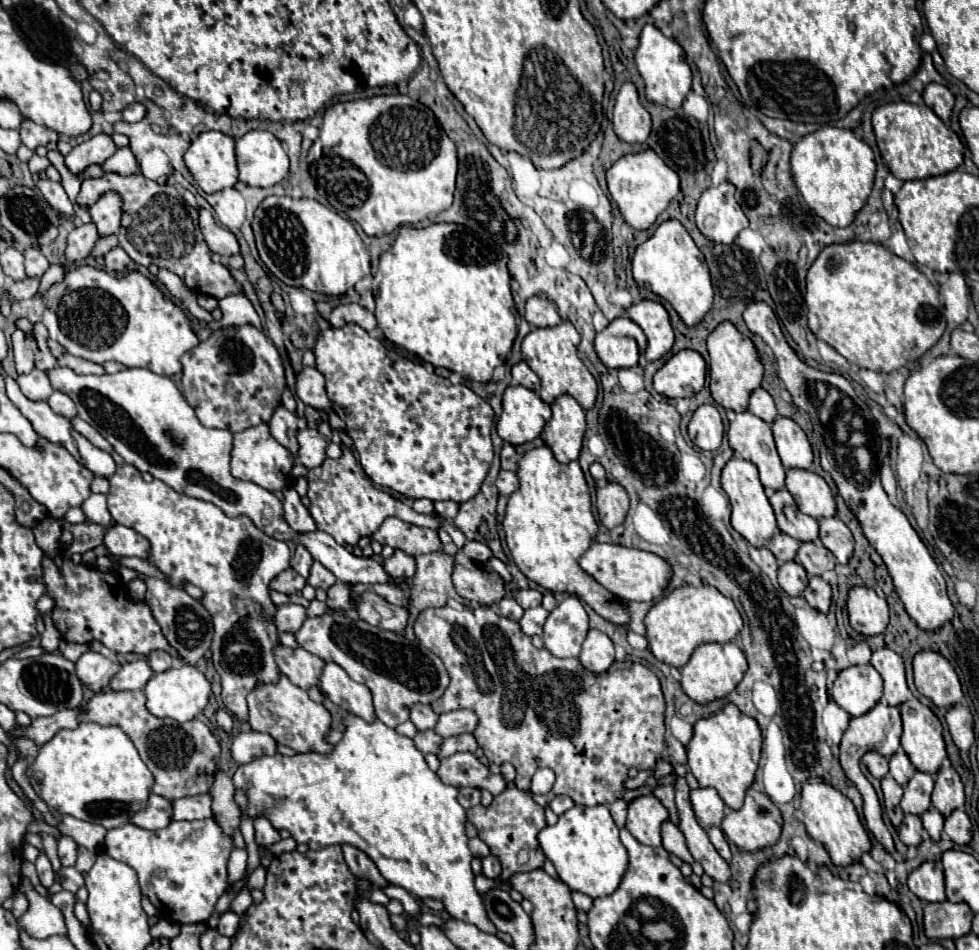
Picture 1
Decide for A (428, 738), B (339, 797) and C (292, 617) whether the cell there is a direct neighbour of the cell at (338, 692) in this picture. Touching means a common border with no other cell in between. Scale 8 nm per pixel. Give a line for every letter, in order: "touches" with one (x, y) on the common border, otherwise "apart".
A: apart
B: touches (362, 717)
C: apart

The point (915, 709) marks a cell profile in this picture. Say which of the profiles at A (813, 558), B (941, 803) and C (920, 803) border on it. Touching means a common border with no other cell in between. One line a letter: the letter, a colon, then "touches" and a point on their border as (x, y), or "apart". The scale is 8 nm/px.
A: apart
B: touches (940, 768)
C: touches (926, 772)

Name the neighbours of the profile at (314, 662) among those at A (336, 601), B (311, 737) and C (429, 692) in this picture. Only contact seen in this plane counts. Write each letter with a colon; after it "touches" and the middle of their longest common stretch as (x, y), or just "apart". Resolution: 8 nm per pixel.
A: apart
B: touches (292, 681)
C: touches (312, 653)

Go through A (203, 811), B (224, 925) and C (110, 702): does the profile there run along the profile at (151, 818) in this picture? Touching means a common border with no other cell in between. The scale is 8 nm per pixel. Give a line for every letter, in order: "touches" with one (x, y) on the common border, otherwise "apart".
A: touches (171, 809)
B: apart
C: touches (160, 795)

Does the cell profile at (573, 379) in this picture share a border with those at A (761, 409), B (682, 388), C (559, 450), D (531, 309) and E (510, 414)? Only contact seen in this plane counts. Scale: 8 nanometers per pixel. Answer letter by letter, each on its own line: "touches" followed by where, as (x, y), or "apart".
A: apart
B: apart
C: touches (573, 397)
D: touches (548, 326)
E: touches (542, 398)

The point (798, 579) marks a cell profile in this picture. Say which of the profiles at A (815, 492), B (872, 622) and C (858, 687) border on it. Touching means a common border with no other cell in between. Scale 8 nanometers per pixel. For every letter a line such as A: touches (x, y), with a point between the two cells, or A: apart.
A: apart
B: apart
C: apart

